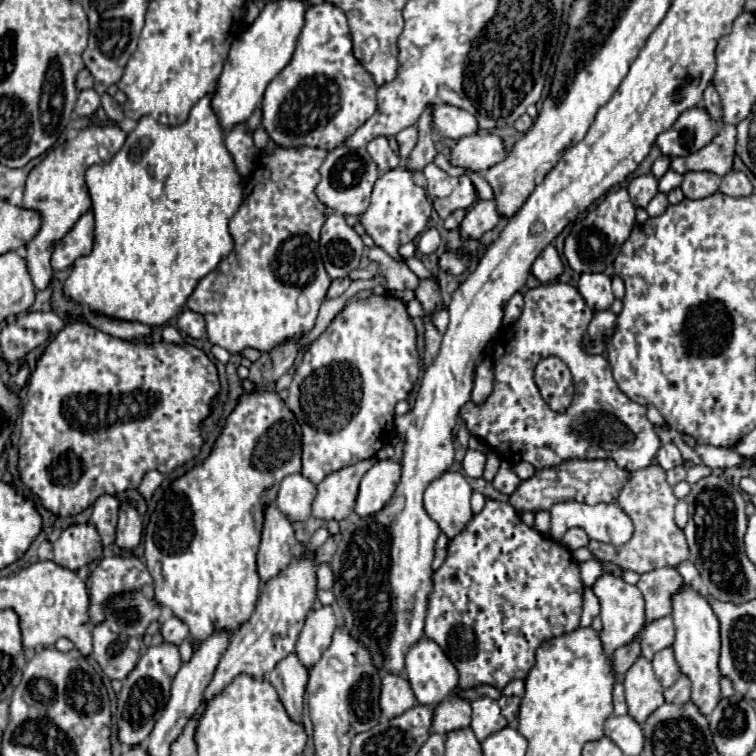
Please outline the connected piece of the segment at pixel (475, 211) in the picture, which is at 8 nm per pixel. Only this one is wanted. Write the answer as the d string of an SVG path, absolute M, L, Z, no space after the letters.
M478 202L466 212L466 218L460 224L460 238L462 240L478 240L484 232L492 230L500 222L496 214L496 204L490 202Z

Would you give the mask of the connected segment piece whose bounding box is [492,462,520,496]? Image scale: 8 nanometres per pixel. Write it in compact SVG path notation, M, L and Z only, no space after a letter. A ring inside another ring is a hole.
M502 462L502 466L500 466L500 472L496 474L496 478L494 478L494 488L498 490L498 492L502 492L502 494L506 494L506 496L510 496L516 488L518 488L518 484L520 484L520 478L512 472L512 468L510 468L510 464L508 462Z

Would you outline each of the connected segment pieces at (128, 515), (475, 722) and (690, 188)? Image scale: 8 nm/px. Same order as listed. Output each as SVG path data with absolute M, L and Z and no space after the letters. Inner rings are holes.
M122 504L120 508L120 520L118 520L118 530L116 530L116 546L132 552L142 540L142 520L130 504Z
M478 698L472 702L472 724L470 728L474 730L476 738L484 742L494 732L500 732L506 726L506 718L500 712L500 706L492 698Z
M688 172L684 174L682 192L686 198L708 198L720 190L720 176L712 172Z

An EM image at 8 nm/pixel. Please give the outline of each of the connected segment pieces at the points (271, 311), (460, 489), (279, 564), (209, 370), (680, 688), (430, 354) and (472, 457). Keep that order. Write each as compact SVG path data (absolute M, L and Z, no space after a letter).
M270 142L270 154L268 156L260 156L258 164L256 164L256 170L254 174L248 178L248 194L242 202L242 206L238 208L238 212L230 218L230 236L234 238L234 250L218 264L216 270L212 270L208 276L204 276L198 286L194 288L192 296L188 298L186 306L198 314L204 316L206 320L206 332L208 332L208 340L216 346L222 346L226 348L230 354L240 354L242 350L246 348L254 348L254 350L260 350L260 352L268 352L280 344L284 344L286 340L290 338L300 338L304 336L306 332L310 332L314 328L314 322L316 322L316 316L318 316L318 310L322 306L322 302L326 300L326 292L330 288L330 278L324 270L324 264L322 264L322 258L320 258L320 250L318 250L318 240L320 240L320 226L324 224L324 204L316 198L314 194L314 186L320 182L320 174L318 174L318 168L322 164L322 160L326 158L326 150L322 148L298 148L298 150L290 150L290 148L280 148L276 146L274 142Z
M444 472L428 484L424 492L426 512L448 538L462 532L472 518L470 496L472 488L460 472Z
M276 504L264 506L264 528L262 528L262 542L258 550L258 574L262 582L268 582L290 560L300 552L300 544L294 538L292 522L284 512L278 510Z
M68 324L62 328L54 340L48 344L46 352L36 364L36 370L30 374L28 390L26 390L26 406L22 412L22 424L20 424L20 456L18 456L18 472L20 480L30 488L32 494L36 494L44 508L58 516L76 516L90 508L96 498L104 494L120 494L126 490L136 490L148 470L160 470L166 468L166 474L174 472L176 468L184 466L188 460L196 458L206 442L204 438L204 420L212 414L212 406L216 402L216 396L220 394L220 378L214 362L198 348L194 346L174 346L166 342L158 344L130 344L120 338L112 338L110 334L104 334L88 324Z
M680 676L674 686L664 690L664 698L666 698L666 702L672 702L678 706L688 702L690 700L690 680L686 676Z
M424 318L426 322L426 352L424 352L424 366L430 366L440 350L440 338L442 334L432 326L430 318Z
M468 450L466 456L464 456L464 472L470 476L470 478L482 478L482 472L484 472L484 464L486 464L486 456L478 450Z

